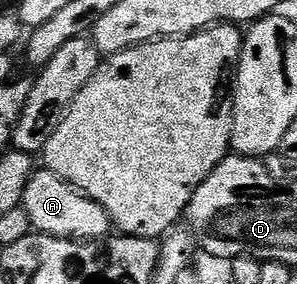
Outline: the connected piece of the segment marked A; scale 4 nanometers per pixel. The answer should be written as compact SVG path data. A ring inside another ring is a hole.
M47 170L33 171L30 182L24 191L22 207L30 214L30 222L37 233L46 236L59 236L61 240L103 240L113 231L112 220L89 196L67 184L58 174Z

